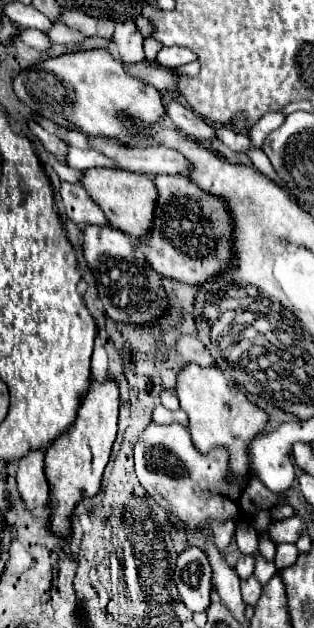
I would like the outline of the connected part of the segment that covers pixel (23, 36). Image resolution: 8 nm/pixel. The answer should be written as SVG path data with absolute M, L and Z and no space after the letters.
M21 28L21 30L17 30L17 38L21 42L25 42L27 46L37 48L37 50L47 50L51 46L51 42L47 40L47 36L43 36L43 32L33 30L33 28Z

